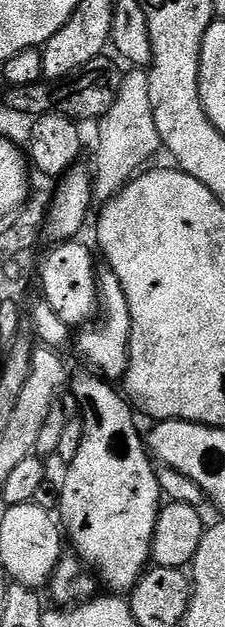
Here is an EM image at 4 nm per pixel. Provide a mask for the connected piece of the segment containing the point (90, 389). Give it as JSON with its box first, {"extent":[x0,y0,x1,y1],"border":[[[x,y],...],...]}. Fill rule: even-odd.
{"extent":[59,372,163,592],"border":[[[89,372],[86,378],[74,377],[71,392],[77,397],[80,417],[85,423],[83,444],[75,452],[75,460],[67,463],[65,483],[60,483],[59,522],[64,533],[73,541],[76,557],[95,571],[100,585],[109,592],[129,592],[136,586],[151,562],[153,533],[157,517],[163,505],[160,482],[157,479],[154,459],[151,457],[146,439],[137,431],[133,419],[135,410],[117,390],[112,381]]]}

